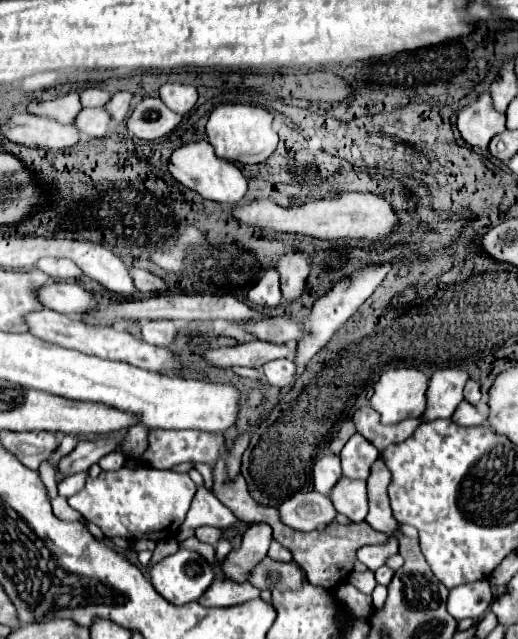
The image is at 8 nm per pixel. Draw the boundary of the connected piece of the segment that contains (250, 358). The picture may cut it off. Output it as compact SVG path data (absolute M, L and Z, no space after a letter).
M250 341L236 347L220 347L214 351L206 351L204 357L210 365L216 367L232 367L232 365L246 365L246 367L262 367L272 359L294 359L296 349L288 345L274 345L266 341Z

